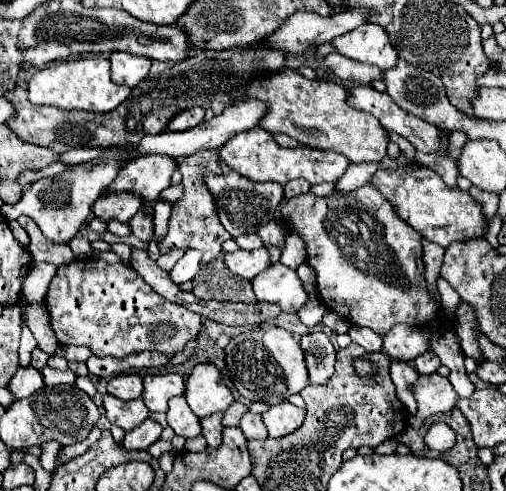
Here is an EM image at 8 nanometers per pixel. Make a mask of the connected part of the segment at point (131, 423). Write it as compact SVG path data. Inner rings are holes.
M105 395L103 399L103 409L105 409L105 415L107 419L121 427L123 431L131 431L135 429L137 425L141 425L147 415L149 415L149 409L145 407L143 399L133 399L133 401L121 401L113 395Z

